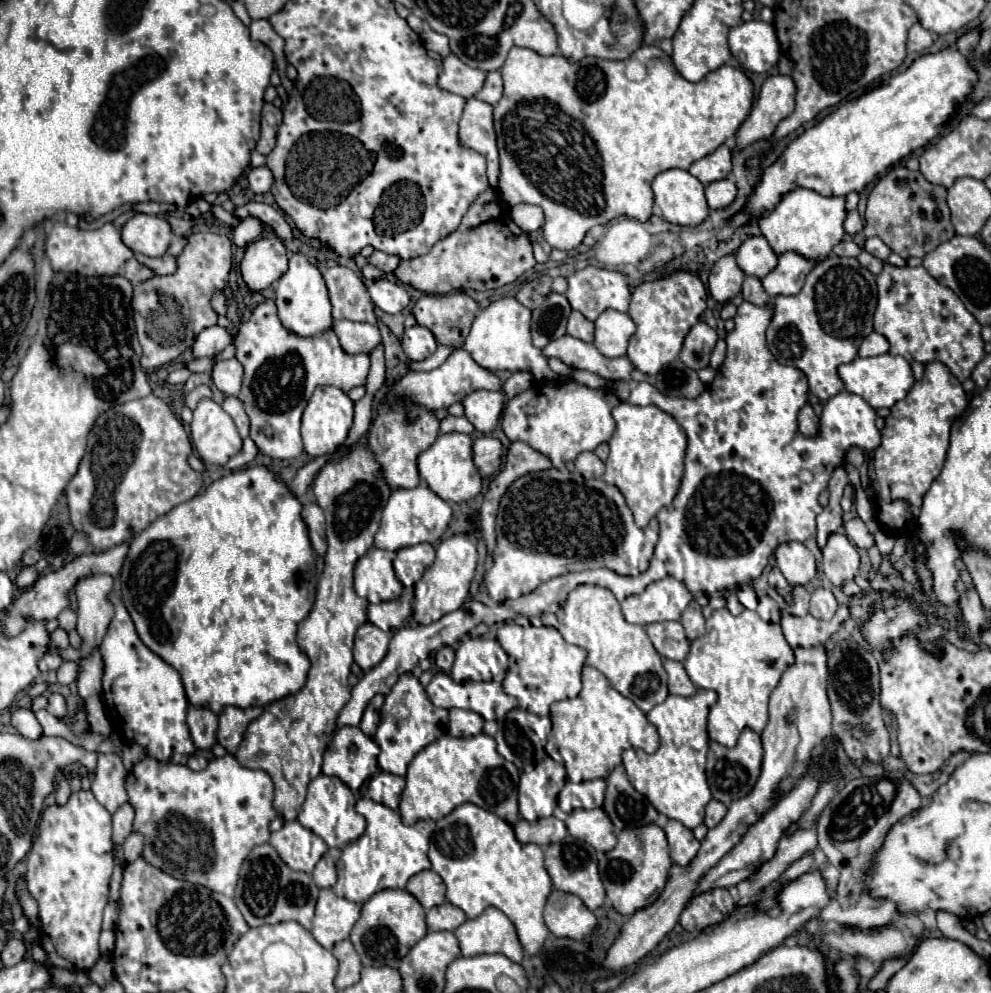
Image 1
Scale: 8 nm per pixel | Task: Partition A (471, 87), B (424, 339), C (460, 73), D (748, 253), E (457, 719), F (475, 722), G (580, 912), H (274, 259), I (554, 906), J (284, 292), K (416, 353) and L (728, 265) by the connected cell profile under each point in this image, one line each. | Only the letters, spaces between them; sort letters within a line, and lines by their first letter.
A C
B K
D
E F
G I
H
J
L

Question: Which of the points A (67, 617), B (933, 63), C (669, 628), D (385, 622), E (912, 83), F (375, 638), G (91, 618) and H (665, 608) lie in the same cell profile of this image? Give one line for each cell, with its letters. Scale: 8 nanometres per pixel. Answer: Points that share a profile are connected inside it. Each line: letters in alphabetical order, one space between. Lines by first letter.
A
B E
C
D
F
G
H

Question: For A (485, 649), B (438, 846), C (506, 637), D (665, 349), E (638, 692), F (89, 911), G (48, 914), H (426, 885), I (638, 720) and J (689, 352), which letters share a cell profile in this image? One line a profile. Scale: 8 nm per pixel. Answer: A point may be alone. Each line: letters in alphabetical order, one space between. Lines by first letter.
A
B
C
D
E
F G
H
I
J

